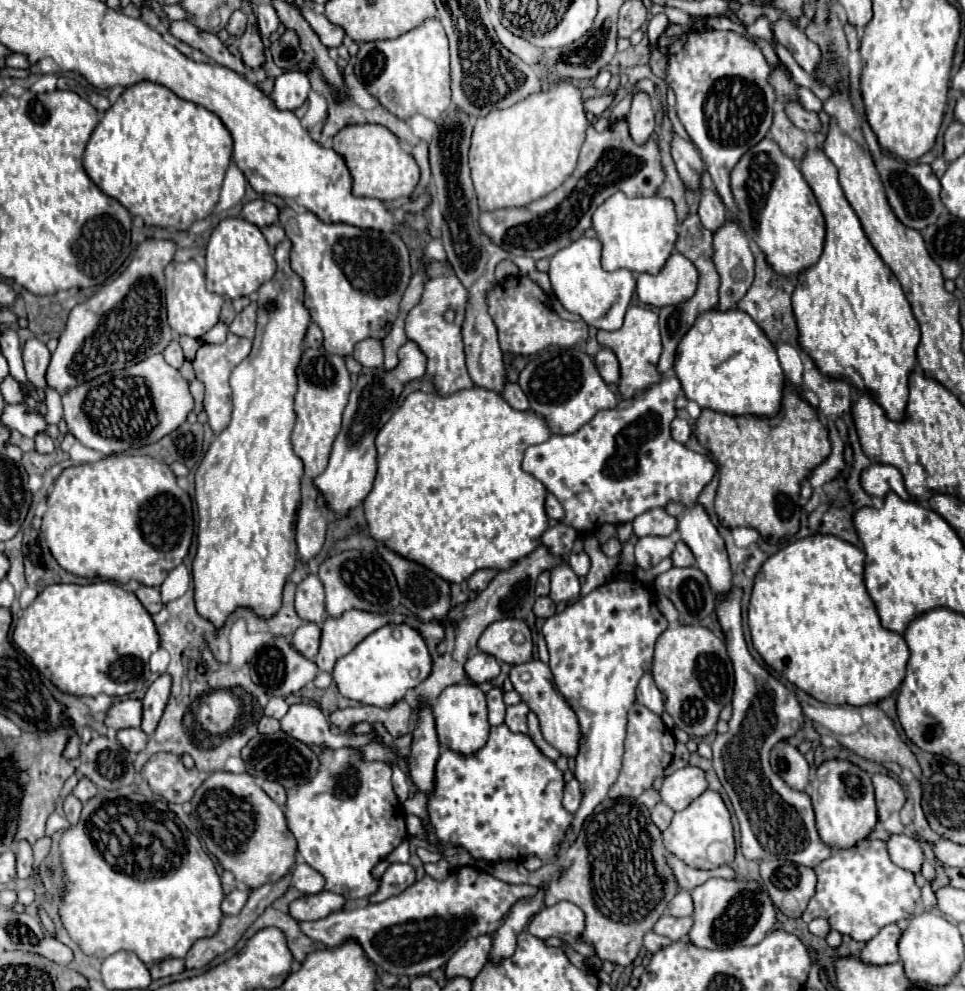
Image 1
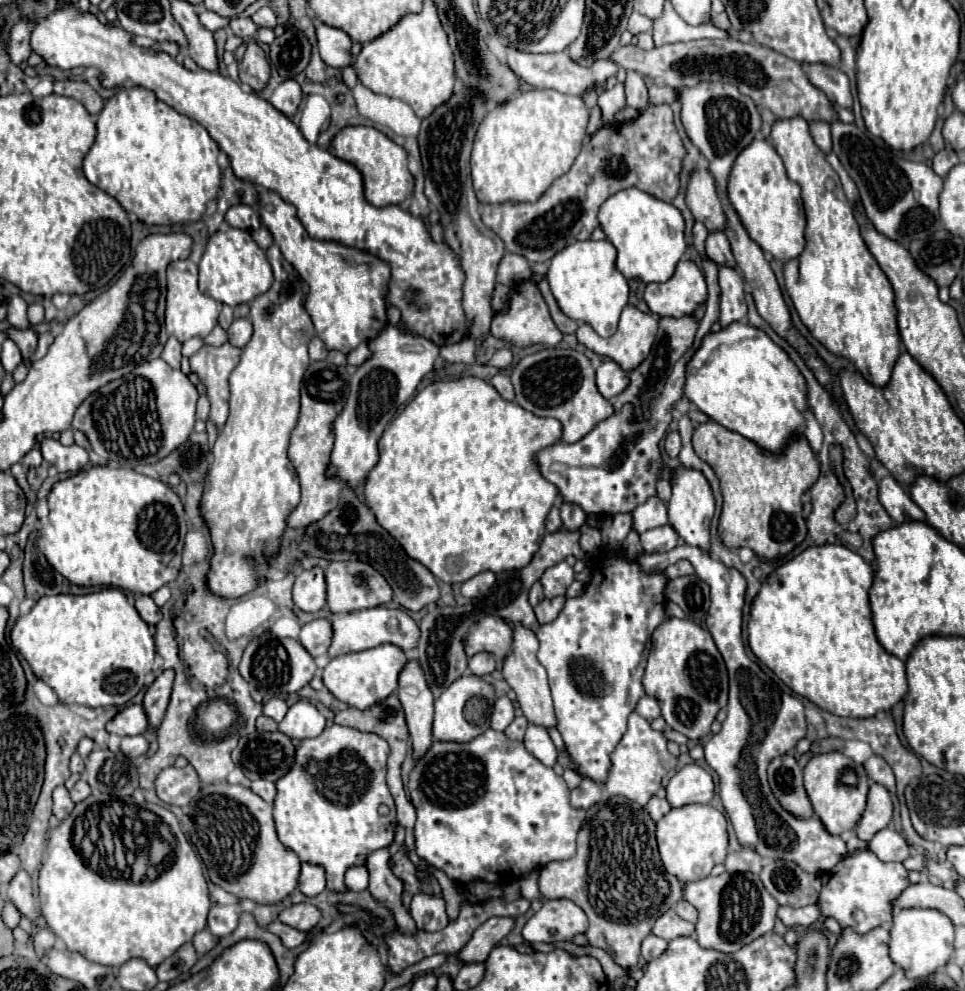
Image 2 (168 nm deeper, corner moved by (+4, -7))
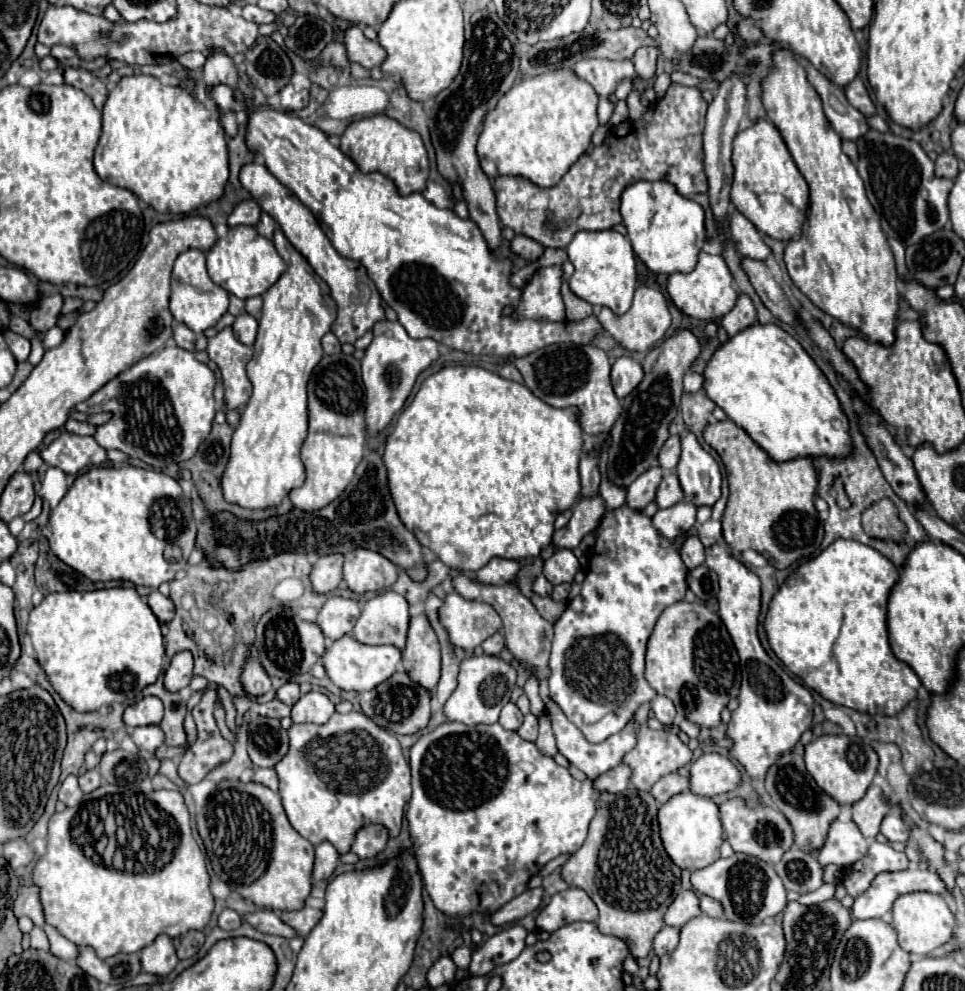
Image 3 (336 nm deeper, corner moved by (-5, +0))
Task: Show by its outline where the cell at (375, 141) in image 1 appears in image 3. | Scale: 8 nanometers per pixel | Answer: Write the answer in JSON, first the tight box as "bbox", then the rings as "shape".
{"bbox":[340,115,428,195],"shape":[[[372,115],[352,121],[340,137],[340,149],[346,153],[360,171],[380,171],[390,181],[394,181],[400,195],[418,193],[428,181],[428,153],[416,131],[402,127],[396,119],[386,115]]]}

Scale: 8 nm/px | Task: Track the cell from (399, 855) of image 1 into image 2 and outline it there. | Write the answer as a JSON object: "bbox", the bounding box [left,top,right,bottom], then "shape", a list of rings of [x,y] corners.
{"bbox":[345,866,367,892],"shape":[[[351,866],[347,872],[345,872],[345,886],[349,890],[355,890],[355,892],[361,892],[367,888],[367,868],[365,866]]]}

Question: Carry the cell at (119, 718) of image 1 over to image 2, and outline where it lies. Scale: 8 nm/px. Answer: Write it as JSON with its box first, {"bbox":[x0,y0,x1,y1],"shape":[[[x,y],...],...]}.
{"bbox":[107,704,149,736],"shape":[[[131,704],[123,708],[113,720],[107,722],[107,732],[119,734],[119,736],[135,736],[135,734],[145,734],[149,728],[147,714],[143,706]]]}

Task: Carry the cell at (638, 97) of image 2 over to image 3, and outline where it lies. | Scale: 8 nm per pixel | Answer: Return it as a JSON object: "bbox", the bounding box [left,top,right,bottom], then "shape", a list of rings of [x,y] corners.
{"bbox":[632,49,658,81],"shape":[[[638,49],[638,53],[634,53],[632,63],[636,67],[636,75],[644,81],[654,79],[654,71],[656,71],[656,59],[658,59],[658,49]]]}

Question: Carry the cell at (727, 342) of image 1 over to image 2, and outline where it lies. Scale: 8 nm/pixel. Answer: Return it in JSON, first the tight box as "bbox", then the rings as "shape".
{"bbox":[685,322,809,452],"shape":[[[733,322],[717,334],[711,332],[705,336],[701,348],[693,354],[687,366],[685,396],[713,422],[719,422],[727,430],[739,432],[769,452],[781,452],[795,436],[805,432],[805,412],[809,412],[809,398],[803,374],[781,346],[777,346],[763,330],[745,322]]]}

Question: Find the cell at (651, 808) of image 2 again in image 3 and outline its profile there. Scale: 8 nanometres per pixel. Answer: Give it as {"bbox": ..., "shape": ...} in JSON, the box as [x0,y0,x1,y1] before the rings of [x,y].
{"bbox":[652,773,688,803],"shape":[[[670,773],[666,777],[662,777],[654,787],[652,787],[652,797],[658,801],[658,803],[666,803],[670,797],[682,793],[688,789],[688,779],[680,777],[678,773]]]}

